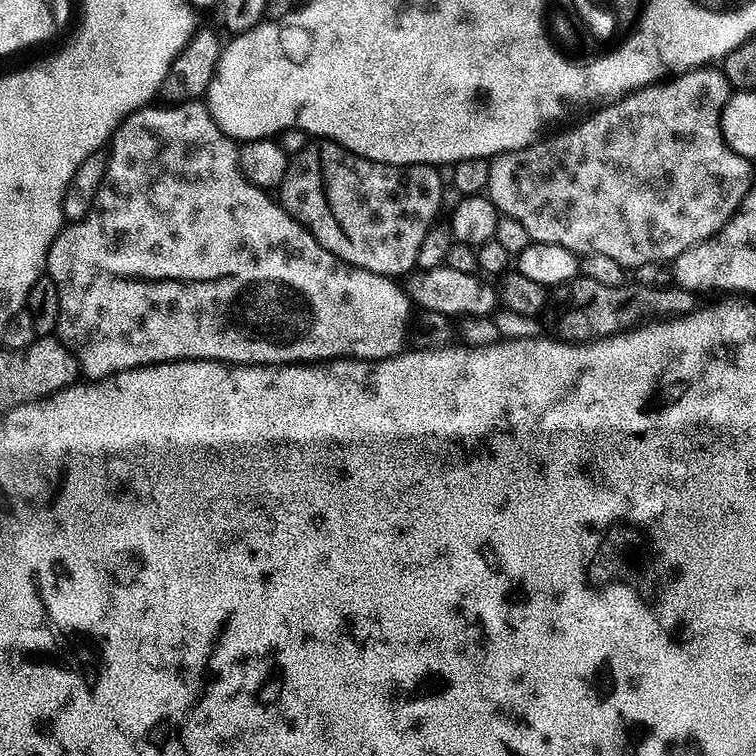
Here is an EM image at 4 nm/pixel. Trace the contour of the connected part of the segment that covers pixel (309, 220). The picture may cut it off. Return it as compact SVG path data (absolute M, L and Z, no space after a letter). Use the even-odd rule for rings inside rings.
M333 140L308 143L312 144L289 159L286 178L282 178L278 189L278 203L338 259L379 276L401 278L413 271L426 234L439 221L436 219L444 204L445 177L443 180L436 173L439 171L430 164L411 164L405 168L393 164L371 164L369 160L361 160L353 152L347 152Z

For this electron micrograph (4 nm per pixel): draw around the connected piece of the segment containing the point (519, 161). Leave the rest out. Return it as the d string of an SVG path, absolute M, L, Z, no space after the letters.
M712 66L693 68L690 72L681 72L680 75L673 76L661 83L648 84L645 88L640 88L637 92L632 92L612 104L605 104L603 108L595 109L591 114L585 115L583 119L576 122L581 122L581 124L573 123L568 126L573 126L573 128L565 127L560 130L565 130L565 132L560 132L557 136L548 134L522 150L500 152L497 156L491 157L490 182L486 189L486 195L489 200L494 202L496 211L501 216L509 216L514 218L514 222L522 222L526 234L530 234L530 238L535 243L566 246L566 250L577 254L585 252L607 254L625 270L644 268L647 264L660 264L663 260L665 262L676 260L678 254L690 250L696 244L708 240L718 230L722 230L726 221L739 210L744 195L754 184L754 180L752 180L753 161L747 160L745 156L734 154L734 150L730 150L728 144L720 137L720 112L729 95L730 85L725 79L723 71Z

